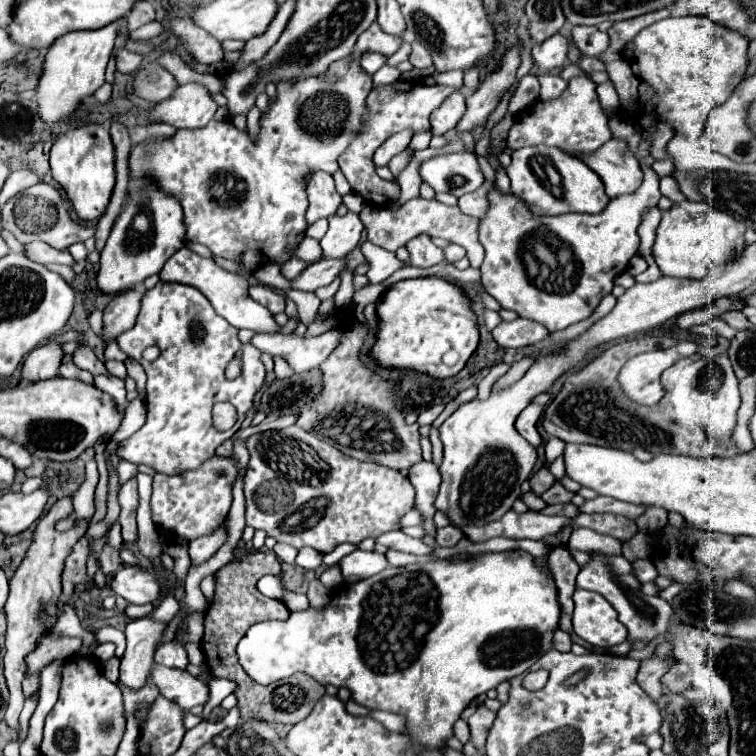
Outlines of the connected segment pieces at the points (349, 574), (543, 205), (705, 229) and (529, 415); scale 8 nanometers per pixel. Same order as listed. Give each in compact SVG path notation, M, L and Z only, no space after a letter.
M355 550L339 560L339 568L341 568L345 582L365 580L365 578L381 572L385 566L389 566L389 564L383 554L363 552L363 550Z
M525 146L515 150L511 156L513 162L507 168L511 178L511 192L523 198L529 204L531 212L539 216L557 216L565 212L597 214L609 202L601 178L579 158L565 154L555 146Z
M683 200L663 212L663 218L655 230L653 258L665 276L677 278L705 278L713 264L725 264L741 254L745 248L745 224L733 220L733 216L711 208L709 204Z
M529 404L529 406L519 414L519 418L517 418L517 422L515 422L517 432L519 432L533 448L537 448L537 446L541 444L541 436L539 436L539 432L537 432L537 420L541 418L541 414L543 414L543 406L539 406L539 404Z

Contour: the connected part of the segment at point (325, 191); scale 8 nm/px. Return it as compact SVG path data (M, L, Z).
M313 172L305 186L309 208L307 208L307 224L317 222L319 218L327 218L337 212L341 204L341 194L335 190L333 176L327 172Z

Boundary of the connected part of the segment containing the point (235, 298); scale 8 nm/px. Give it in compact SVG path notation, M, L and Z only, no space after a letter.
M183 246L179 252L175 252L169 258L161 272L159 272L159 278L162 281L187 284L187 286L199 288L209 298L209 302L213 304L215 312L219 316L223 316L235 328L251 328L253 332L265 332L265 334L273 334L273 332L281 330L277 326L277 322L273 320L271 312L265 306L261 306L255 300L251 300L251 296L247 294L247 290L249 290L247 278L223 270L211 258L203 258L203 256L195 254L195 252L191 252L187 246Z

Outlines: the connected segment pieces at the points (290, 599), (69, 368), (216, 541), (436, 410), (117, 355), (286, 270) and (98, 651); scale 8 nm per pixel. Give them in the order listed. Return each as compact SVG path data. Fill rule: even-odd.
M279 574L279 580L281 580L281 586L283 586L283 602L285 602L285 606L287 606L291 612L303 610L303 608L309 606L309 600L307 600L305 594L295 594L295 592L291 592L291 590L285 586L281 574Z
M69 360L69 362L63 362L63 364L59 366L59 376L63 376L63 378L75 378L75 380L81 380L81 382L93 384L93 376L91 376L87 370L77 368L71 360Z
M225 524L221 528L217 528L217 532L209 534L209 536L201 536L193 542L189 542L189 558L191 558L191 566L199 566L203 562L207 562L225 542L227 538L227 530Z
M439 404L439 406L431 406L431 408L427 408L425 412L421 412L421 414L419 414L419 420L417 420L417 422L419 422L419 426L431 424L431 422L433 422L441 412L443 412L443 408L445 408L445 406L443 406L443 404Z
M116 341L107 343L104 351L105 360L119 360L124 362L128 356L122 352Z
M289 258L287 262L281 266L281 276L287 278L287 280L293 280L303 268L307 268L307 264L303 260L297 260L297 258Z
M110 642L99 644L94 651L94 657L101 663L104 663L106 660L109 660L114 656L115 648L115 644Z

